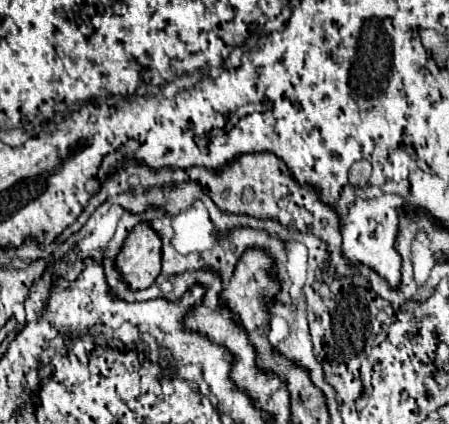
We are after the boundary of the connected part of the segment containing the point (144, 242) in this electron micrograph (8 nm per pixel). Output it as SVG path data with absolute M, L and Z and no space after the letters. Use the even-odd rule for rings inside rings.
M139 222L119 252L117 268L131 288L149 288L161 272L161 236Z

